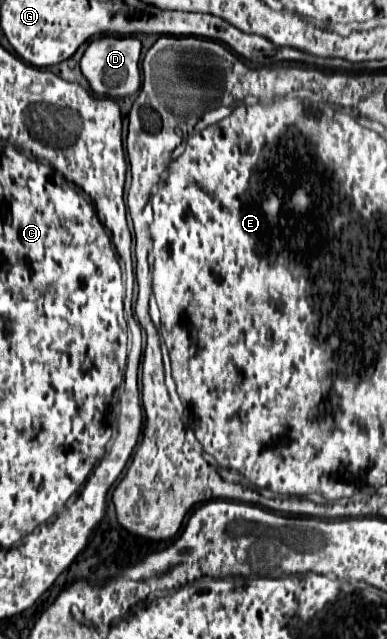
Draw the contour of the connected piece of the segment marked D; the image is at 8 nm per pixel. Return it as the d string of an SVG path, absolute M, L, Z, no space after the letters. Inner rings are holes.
M98 36L92 40L92 44L88 44L82 60L80 60L80 68L84 78L90 84L90 90L96 96L104 96L104 98L126 98L132 96L140 90L140 50L142 44L138 38L116 38L116 36Z

